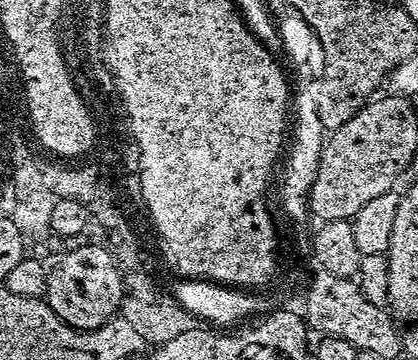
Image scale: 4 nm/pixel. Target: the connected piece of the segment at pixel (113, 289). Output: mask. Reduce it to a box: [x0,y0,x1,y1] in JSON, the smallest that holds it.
[48,245,126,329]

